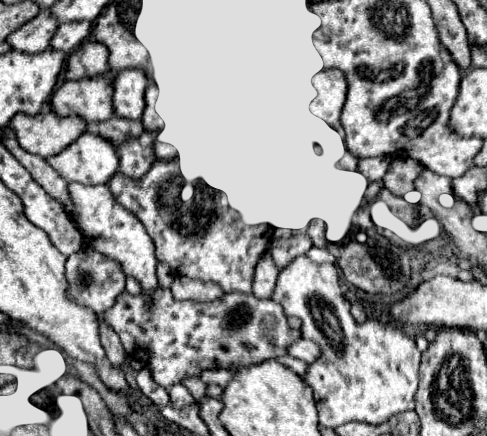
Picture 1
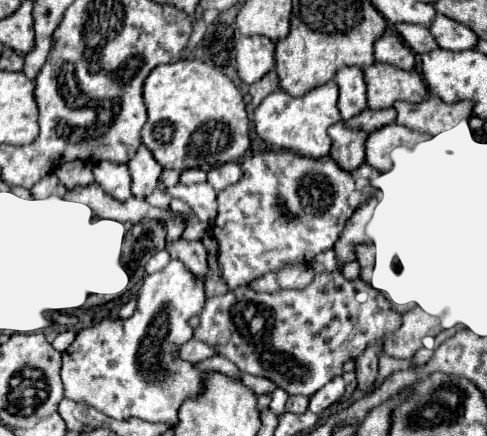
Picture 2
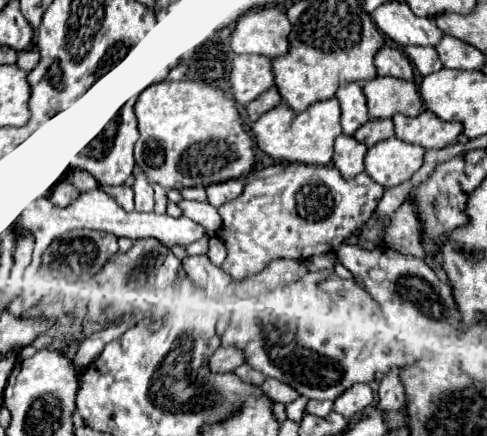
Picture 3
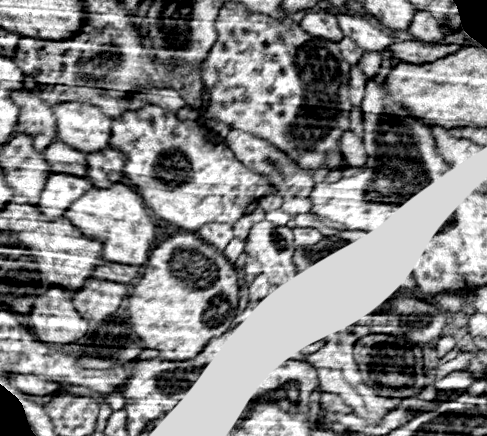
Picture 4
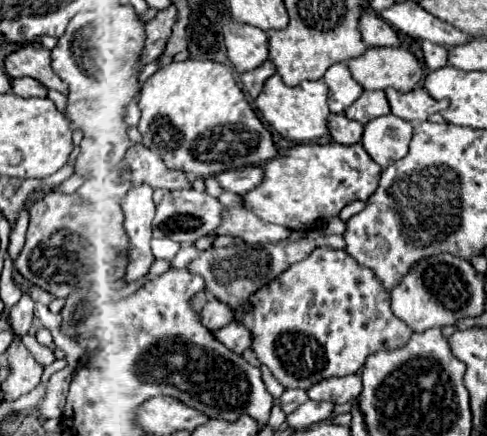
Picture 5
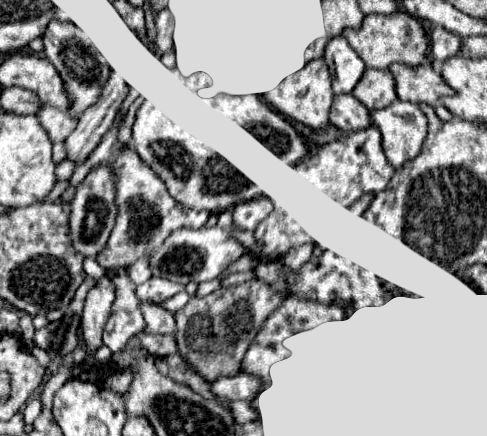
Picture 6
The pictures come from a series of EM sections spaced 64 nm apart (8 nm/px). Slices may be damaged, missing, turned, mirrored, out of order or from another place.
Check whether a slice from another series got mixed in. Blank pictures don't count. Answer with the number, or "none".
none

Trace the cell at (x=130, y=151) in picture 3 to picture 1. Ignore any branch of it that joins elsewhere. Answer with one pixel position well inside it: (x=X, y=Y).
(x=401, y=86)

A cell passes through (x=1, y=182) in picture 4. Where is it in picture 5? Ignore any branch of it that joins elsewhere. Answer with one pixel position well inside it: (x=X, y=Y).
(x=376, y=34)

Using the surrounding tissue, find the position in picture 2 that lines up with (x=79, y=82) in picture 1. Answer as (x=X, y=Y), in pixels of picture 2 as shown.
(x=404, y=76)

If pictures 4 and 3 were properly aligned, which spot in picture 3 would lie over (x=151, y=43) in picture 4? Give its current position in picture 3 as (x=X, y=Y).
(x=425, y=269)

